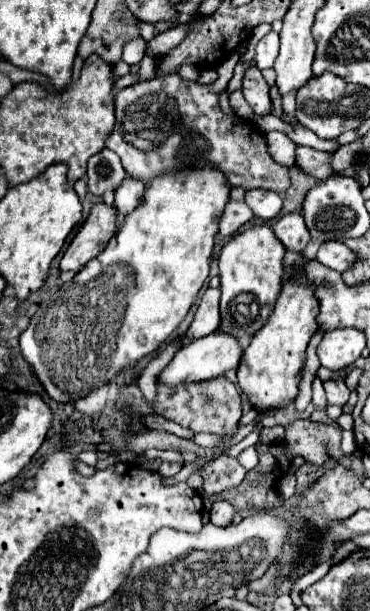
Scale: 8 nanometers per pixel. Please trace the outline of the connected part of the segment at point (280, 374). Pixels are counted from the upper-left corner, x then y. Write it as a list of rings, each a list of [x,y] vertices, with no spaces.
[[[306,277],[286,279],[268,323],[252,337],[252,343],[244,349],[238,365],[238,385],[248,395],[252,407],[260,413],[290,403],[298,395],[298,383],[306,361],[306,345],[318,329],[318,313],[318,299]]]

